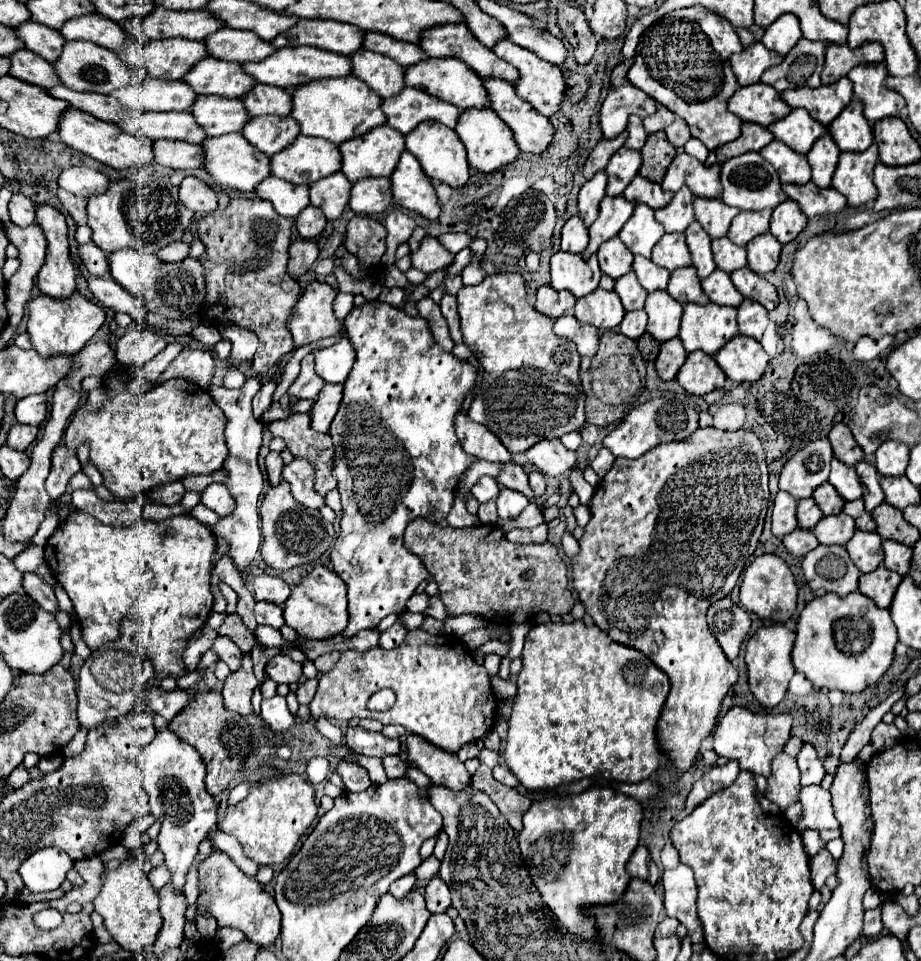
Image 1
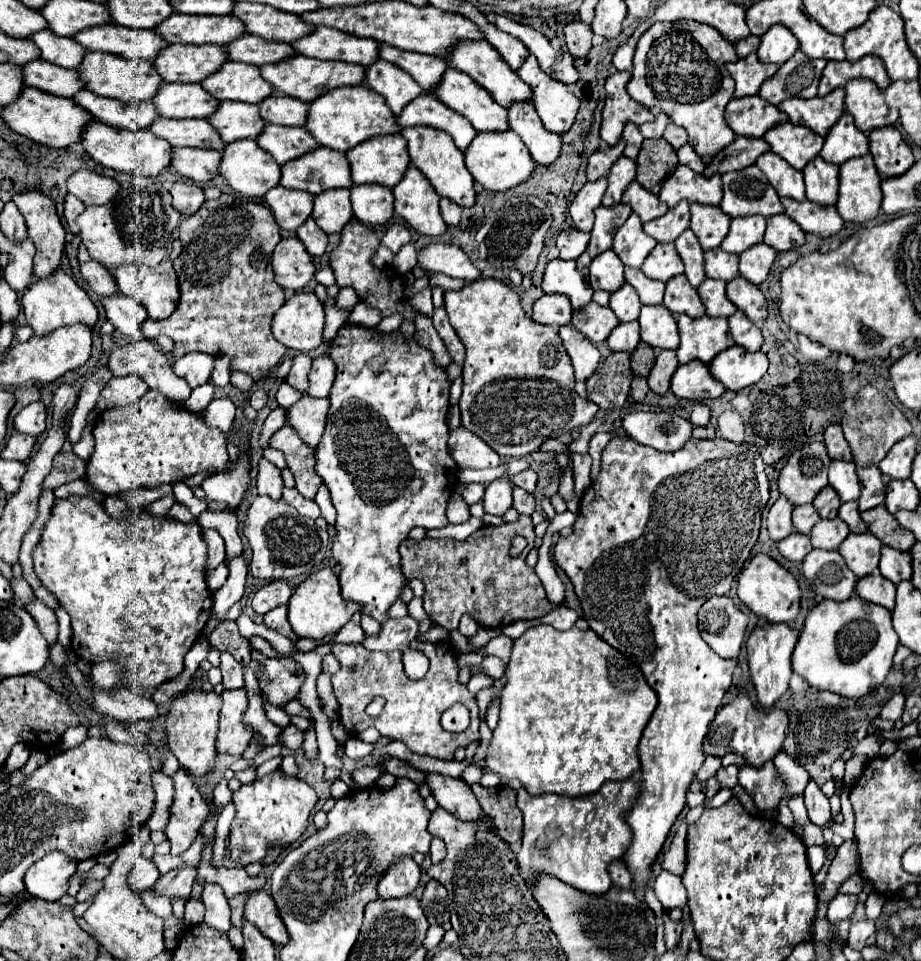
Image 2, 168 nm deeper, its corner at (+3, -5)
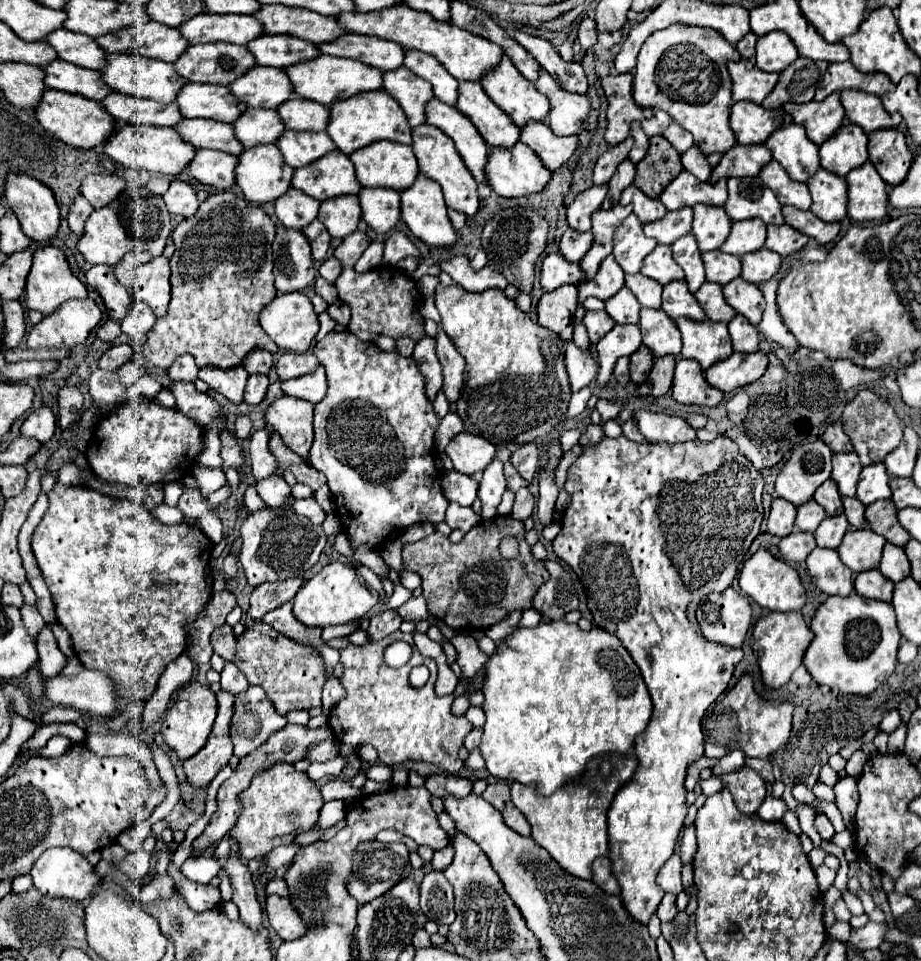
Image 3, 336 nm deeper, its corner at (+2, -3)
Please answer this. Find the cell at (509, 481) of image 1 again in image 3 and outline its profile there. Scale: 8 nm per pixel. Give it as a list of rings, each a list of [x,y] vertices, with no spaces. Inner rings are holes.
[[[522,487],[518,493],[516,493],[516,501],[514,501],[514,509],[512,509],[512,517],[514,519],[520,519],[520,521],[526,521],[534,511],[534,497],[530,495],[528,487]]]

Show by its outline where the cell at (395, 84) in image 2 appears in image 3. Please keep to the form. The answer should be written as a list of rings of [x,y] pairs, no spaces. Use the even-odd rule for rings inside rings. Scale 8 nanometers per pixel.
[[[400,67],[384,73],[384,91],[400,103],[412,127],[426,123],[426,103],[434,97],[428,81],[420,79],[410,69]]]

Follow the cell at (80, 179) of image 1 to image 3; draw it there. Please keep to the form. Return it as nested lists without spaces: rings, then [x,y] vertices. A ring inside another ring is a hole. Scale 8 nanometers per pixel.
[[[86,175],[80,193],[90,201],[94,209],[106,207],[126,189],[126,181],[116,175]]]

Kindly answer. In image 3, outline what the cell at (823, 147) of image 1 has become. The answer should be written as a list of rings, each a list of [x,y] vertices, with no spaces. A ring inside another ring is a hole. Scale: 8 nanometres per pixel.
[[[818,169],[808,181],[812,195],[810,211],[826,223],[842,221],[846,217],[846,181],[834,173]]]

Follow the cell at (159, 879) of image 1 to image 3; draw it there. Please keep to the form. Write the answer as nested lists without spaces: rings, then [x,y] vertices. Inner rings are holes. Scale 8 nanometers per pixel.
[[[278,879],[278,881],[270,881],[268,885],[266,885],[266,893],[268,895],[282,895],[282,897],[288,897],[290,895],[290,891],[288,891],[288,885],[286,885],[286,881],[284,879]]]

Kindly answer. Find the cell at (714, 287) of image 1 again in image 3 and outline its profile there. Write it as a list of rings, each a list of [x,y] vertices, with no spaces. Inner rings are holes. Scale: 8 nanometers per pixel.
[[[706,281],[696,293],[694,293],[696,301],[704,307],[704,313],[710,321],[724,321],[730,323],[730,319],[734,319],[736,311],[724,301],[722,295],[722,287],[718,283],[710,283]]]

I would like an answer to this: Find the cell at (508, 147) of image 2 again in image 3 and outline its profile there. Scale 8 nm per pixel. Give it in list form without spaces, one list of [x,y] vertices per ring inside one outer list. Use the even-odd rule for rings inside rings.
[[[518,141],[512,149],[496,147],[490,151],[490,159],[486,165],[486,177],[488,177],[492,191],[498,193],[500,197],[522,197],[522,195],[540,193],[548,185],[552,173],[544,167],[544,163],[538,159],[538,155],[530,147]]]

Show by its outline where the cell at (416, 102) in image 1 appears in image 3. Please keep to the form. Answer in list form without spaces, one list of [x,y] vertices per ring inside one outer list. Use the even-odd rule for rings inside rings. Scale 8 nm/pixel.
[[[432,99],[426,107],[428,123],[442,129],[456,145],[458,153],[462,155],[466,167],[470,169],[472,177],[486,185],[486,155],[490,155],[488,143],[478,135],[478,129],[466,115],[462,115],[458,109],[448,107],[446,103],[440,103],[438,99]]]

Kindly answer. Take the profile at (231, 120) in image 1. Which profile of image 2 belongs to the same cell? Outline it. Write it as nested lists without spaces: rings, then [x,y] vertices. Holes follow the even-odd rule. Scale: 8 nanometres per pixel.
[[[221,101],[213,117],[207,117],[207,121],[219,131],[219,137],[225,143],[237,139],[255,139],[265,127],[257,105],[237,101]]]

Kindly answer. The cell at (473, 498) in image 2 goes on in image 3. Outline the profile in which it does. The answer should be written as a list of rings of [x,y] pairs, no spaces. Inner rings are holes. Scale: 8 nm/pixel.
[[[458,471],[446,473],[440,479],[440,485],[442,485],[442,493],[446,495],[446,499],[454,501],[462,507],[470,507],[476,499],[476,493],[478,493],[478,483],[472,477],[462,475]]]

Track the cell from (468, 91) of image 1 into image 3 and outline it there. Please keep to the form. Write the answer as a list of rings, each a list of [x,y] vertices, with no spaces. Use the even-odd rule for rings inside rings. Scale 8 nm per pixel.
[[[460,83],[458,111],[470,117],[490,147],[512,147],[520,139],[520,127],[490,101],[480,83]]]

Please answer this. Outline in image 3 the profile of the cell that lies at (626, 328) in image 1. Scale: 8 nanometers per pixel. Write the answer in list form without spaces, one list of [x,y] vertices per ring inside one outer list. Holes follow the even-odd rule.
[[[616,325],[606,337],[602,337],[596,345],[600,371],[596,377],[596,385],[604,389],[610,381],[614,363],[620,357],[630,357],[642,345],[642,335],[638,325]]]

